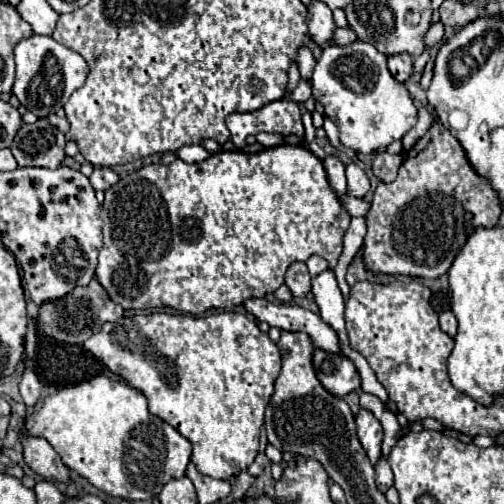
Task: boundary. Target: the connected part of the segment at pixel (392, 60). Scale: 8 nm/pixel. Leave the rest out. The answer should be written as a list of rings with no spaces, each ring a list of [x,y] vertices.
[[[400,53],[388,57],[388,69],[398,83],[404,83],[412,75],[412,55]]]

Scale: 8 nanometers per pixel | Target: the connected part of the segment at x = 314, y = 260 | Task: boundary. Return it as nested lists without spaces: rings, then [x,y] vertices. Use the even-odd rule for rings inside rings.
[[[318,255],[310,257],[310,259],[306,261],[306,265],[308,265],[308,271],[310,271],[310,275],[312,275],[312,277],[316,277],[316,275],[320,275],[322,271],[326,271],[326,269],[328,269],[326,259],[322,259],[322,257],[318,257]]]

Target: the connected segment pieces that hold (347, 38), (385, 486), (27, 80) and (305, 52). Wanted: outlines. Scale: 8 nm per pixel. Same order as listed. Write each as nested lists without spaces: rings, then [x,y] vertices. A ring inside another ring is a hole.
[[[348,27],[336,29],[334,35],[332,35],[332,43],[336,43],[336,45],[350,45],[350,43],[354,43],[354,41],[356,41],[356,35],[354,35],[354,31],[348,29]]]
[[[380,457],[378,465],[376,465],[376,485],[378,485],[380,493],[386,493],[394,485],[392,469],[390,469],[390,465],[388,465],[388,461],[384,457]]]
[[[32,35],[20,41],[14,49],[14,57],[16,57],[16,81],[12,93],[28,111],[32,111],[38,117],[46,117],[62,109],[68,97],[78,87],[82,87],[88,75],[88,65],[76,51],[44,35]]]
[[[302,45],[298,51],[298,65],[300,65],[300,75],[310,79],[310,73],[314,69],[314,55],[308,45]]]

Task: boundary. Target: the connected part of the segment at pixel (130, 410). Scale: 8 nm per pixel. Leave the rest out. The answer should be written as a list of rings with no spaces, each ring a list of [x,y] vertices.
[[[96,375],[88,381],[62,387],[54,395],[48,395],[34,407],[34,413],[26,417],[26,429],[32,437],[46,439],[58,451],[68,469],[88,479],[110,497],[128,501],[154,499],[170,479],[184,477],[192,453],[188,439],[148,411],[148,399],[138,389],[110,375]]]

